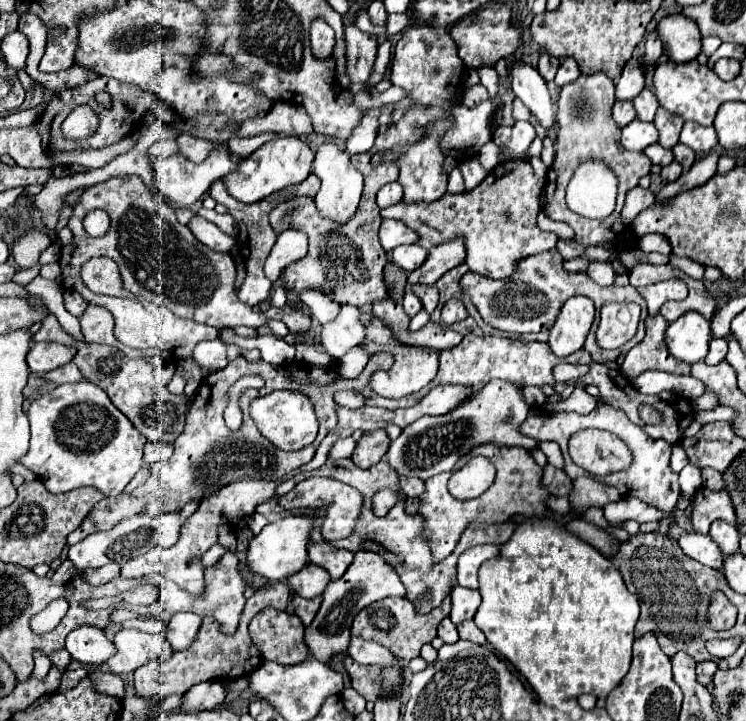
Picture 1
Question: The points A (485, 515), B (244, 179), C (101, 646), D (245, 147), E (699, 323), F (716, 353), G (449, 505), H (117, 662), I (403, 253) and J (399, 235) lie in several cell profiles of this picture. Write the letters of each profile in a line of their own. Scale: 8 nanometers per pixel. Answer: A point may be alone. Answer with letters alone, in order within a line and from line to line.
A G
B
C
D
E
F
H
I
J

